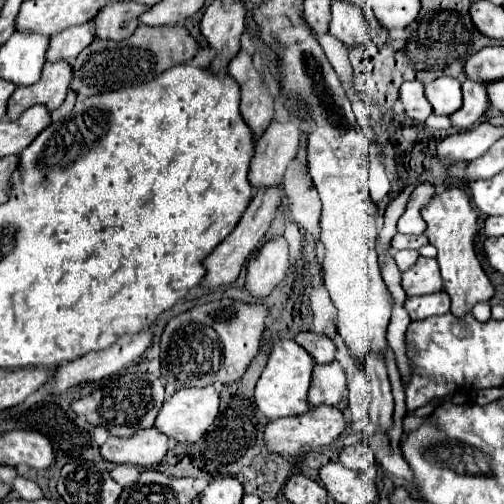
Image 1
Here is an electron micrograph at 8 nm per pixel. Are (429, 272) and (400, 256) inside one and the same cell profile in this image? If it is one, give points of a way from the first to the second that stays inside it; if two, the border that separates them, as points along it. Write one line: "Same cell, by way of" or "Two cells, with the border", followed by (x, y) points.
Two cells, with the border (402, 272), (406, 271), (411, 265), (413, 265), (413, 263), (415, 263), (415, 261), (420, 256)

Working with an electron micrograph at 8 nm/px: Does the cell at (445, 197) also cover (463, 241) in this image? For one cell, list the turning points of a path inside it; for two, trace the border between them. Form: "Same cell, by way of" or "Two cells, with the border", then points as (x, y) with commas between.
Same cell, by way of (451, 203), (464, 205), (467, 224)

